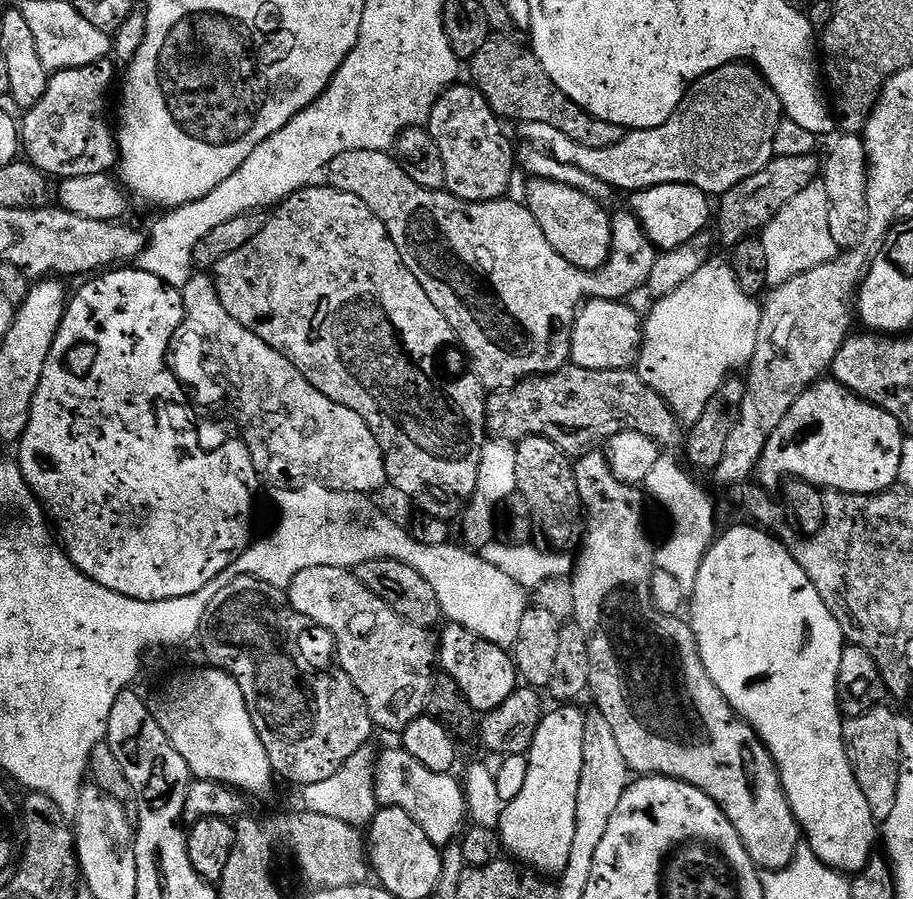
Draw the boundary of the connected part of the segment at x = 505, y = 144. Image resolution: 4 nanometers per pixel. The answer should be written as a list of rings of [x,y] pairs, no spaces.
[[[457,82],[436,99],[426,127],[434,142],[438,142],[442,162],[446,165],[444,188],[452,195],[470,202],[502,200],[509,195],[518,156],[503,126],[501,117],[471,83]]]

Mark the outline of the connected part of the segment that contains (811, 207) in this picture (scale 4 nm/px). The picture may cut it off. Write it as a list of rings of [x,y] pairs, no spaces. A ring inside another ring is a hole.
[[[817,182],[806,186],[778,210],[778,214],[762,229],[762,239],[766,246],[766,270],[769,285],[784,284],[790,278],[814,266],[831,264],[838,255],[834,237],[830,234],[830,198],[826,186]]]

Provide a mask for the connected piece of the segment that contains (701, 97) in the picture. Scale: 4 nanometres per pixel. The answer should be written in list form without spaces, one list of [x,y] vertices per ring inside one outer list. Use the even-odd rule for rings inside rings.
[[[737,62],[718,70],[710,70],[710,74],[694,81],[676,107],[676,115],[671,116],[662,126],[629,131],[622,142],[606,146],[604,150],[581,146],[579,142],[574,142],[574,138],[562,134],[562,130],[546,126],[546,122],[520,124],[518,130],[524,135],[523,143],[533,144],[535,148],[558,158],[558,162],[566,162],[566,166],[578,166],[578,170],[586,170],[586,174],[602,178],[602,182],[606,182],[611,189],[625,188],[625,193],[631,194],[659,184],[689,184],[719,198],[738,186],[738,182],[750,178],[750,174],[758,174],[762,166],[772,161],[774,130],[781,119],[780,99],[776,91],[766,83],[764,75],[751,63]]]

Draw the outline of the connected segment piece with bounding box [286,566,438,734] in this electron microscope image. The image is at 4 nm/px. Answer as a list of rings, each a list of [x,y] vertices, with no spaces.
[[[310,566],[310,570],[302,570],[302,574],[292,579],[286,595],[294,611],[305,616],[317,629],[328,628],[336,643],[339,671],[345,672],[362,694],[377,729],[385,728],[388,732],[400,734],[410,722],[425,715],[432,682],[438,675],[438,644],[433,637],[432,640],[428,637],[431,635],[425,629],[403,620],[378,594],[362,586],[355,571],[346,568]]]

